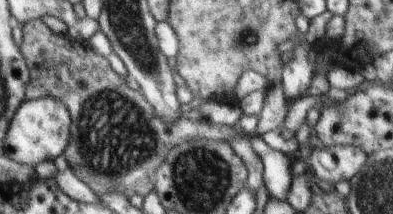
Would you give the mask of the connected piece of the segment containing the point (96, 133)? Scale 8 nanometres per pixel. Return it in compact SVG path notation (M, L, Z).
M41 19L31 20L22 27L23 42L20 52L26 60L29 78L25 88L25 100L51 97L63 102L72 118L70 140L64 155L75 176L86 183L97 196L119 192L127 198L134 195L145 197L154 190L155 172L167 158L169 150L184 141L197 138L198 122L179 118L168 126L155 116L153 106L140 91L127 86L127 78L121 77L111 68L106 57L96 54L87 43L77 42L67 34L54 34Z

